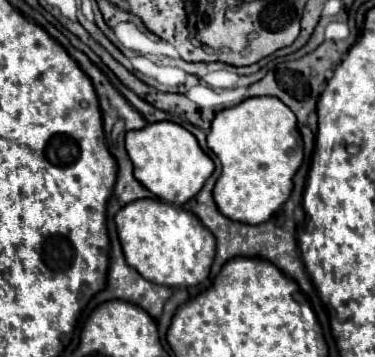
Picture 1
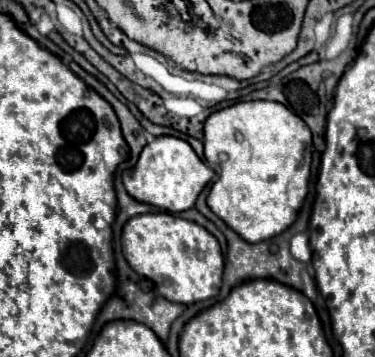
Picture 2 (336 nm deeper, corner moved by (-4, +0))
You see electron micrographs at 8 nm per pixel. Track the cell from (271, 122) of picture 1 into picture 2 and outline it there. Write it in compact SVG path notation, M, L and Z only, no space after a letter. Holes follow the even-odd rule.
M276 101L234 103L212 113L204 123L204 157L216 163L220 177L208 193L208 207L248 243L280 235L296 221L306 199L310 167L302 163L310 145L308 125Z

